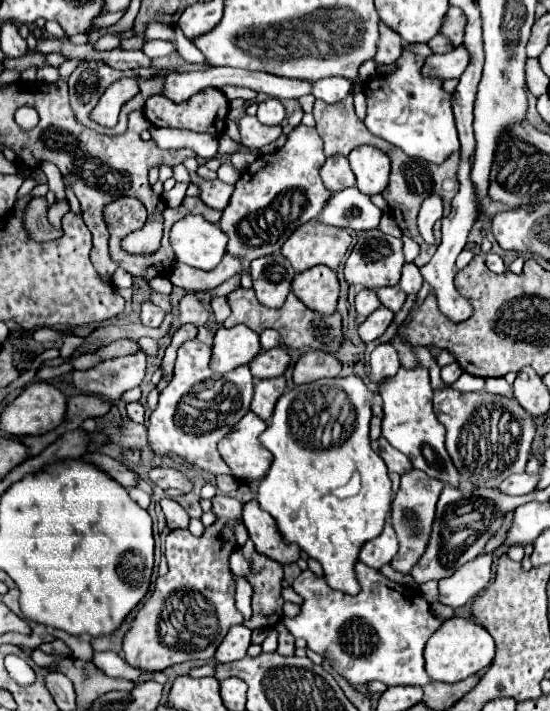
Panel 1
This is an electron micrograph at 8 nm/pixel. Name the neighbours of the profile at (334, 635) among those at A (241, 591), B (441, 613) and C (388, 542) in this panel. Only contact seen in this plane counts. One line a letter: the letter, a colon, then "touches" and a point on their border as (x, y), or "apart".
A: apart
B: touches (434, 615)
C: touches (368, 565)

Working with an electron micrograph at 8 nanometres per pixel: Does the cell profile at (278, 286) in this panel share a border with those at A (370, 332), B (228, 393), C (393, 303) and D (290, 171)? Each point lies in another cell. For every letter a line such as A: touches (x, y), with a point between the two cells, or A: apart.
A: apart
B: apart
C: apart
D: touches (261, 256)

